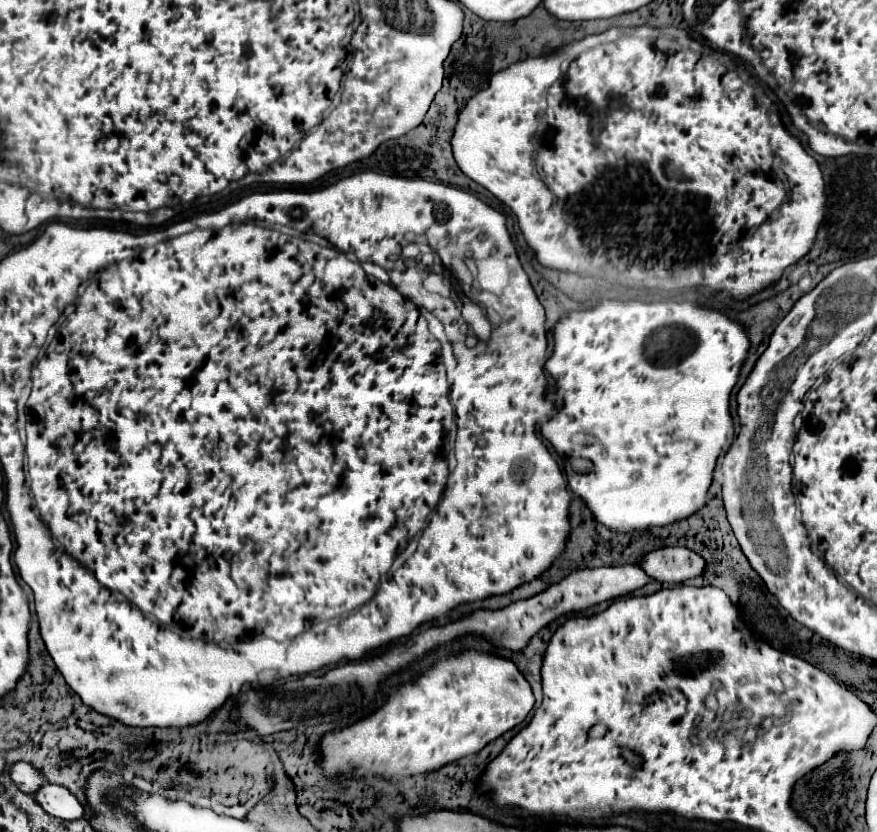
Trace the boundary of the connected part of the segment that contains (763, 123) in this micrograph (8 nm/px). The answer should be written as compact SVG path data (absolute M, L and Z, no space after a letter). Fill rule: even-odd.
M649 25L626 28L613 27L609 31L605 31L605 33L601 33L601 35L591 35L591 37L585 37L585 39L577 41L577 43L569 43L567 49L563 49L563 55L565 57L577 57L577 59L571 61L571 65L565 71L561 83L555 83L557 79L561 79L561 53L555 53L555 57L527 59L527 61L523 61L519 65L511 65L511 69L505 69L503 73L495 73L495 77L491 77L491 81L489 81L489 87L479 91L475 97L471 97L467 107L459 113L455 135L453 135L453 141L451 141L453 155L455 155L455 161L457 161L459 169L469 179L479 183L487 191L491 191L501 203L505 203L515 213L519 229L521 229L525 241L537 253L539 263L545 265L545 267L553 267L553 269L561 269L561 271L579 271L583 276L590 276L590 273L593 273L593 275L601 277L601 279L605 279L609 283L623 283L623 285L637 287L637 289L643 289L643 287L649 287L649 289L677 289L677 287L691 287L691 283L687 283L687 277L683 277L683 271L687 271L687 275L689 275L689 271L697 273L695 265L703 265L701 275L705 279L701 283L693 283L693 285L717 287L717 289L729 291L735 299L745 299L749 295L755 295L757 291L761 291L769 283L777 281L781 277L781 273L789 265L797 263L811 249L811 241L815 239L815 233L817 233L817 229L819 229L819 225L823 221L823 211L825 211L825 203L827 203L823 175L821 175L821 169L819 169L817 161L805 153L805 149L801 147L801 143L795 137L791 137L789 133L785 135L781 125L779 125L779 151L775 149L775 145L771 145L775 157L771 155L769 137L771 137L771 131L773 131L772 134L776 133L774 128L777 122L781 121L781 117L779 113L775 113L778 112L775 105L769 109L769 112L773 113L767 115L767 109L759 103L759 97L757 97L757 91L755 91L757 89L755 77L751 77L737 63L737 59L733 55L719 53L713 47L709 47L707 43L699 43L701 51L683 49L675 39L658 37L660 30ZM539 93L541 95L545 93L543 97L547 97L547 113L539 111L541 101L531 97L531 95L539 95ZM543 113L545 113L545 125L541 129L543 131L541 137L537 139L539 149L537 149L535 165L533 165L531 135L535 135L539 125L543 123ZM557 218L563 219L563 221L565 219L571 221L571 229L567 230L568 228L561 227Z

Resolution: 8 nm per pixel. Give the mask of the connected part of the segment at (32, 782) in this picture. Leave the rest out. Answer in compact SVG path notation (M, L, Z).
M17 761L9 767L9 777L23 793L29 793L29 795L33 795L35 789L39 789L39 785L45 783L43 775L37 769L33 769L29 763L23 763L23 761Z

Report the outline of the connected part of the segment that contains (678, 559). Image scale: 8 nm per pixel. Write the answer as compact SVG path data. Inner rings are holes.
M663 547L647 553L641 567L649 577L663 583L683 583L705 571L705 559L685 547Z

